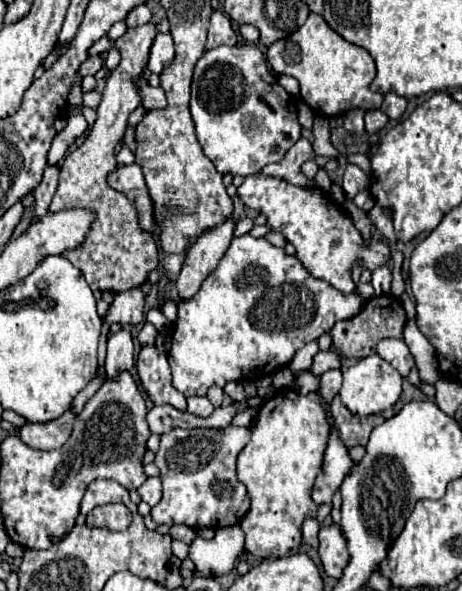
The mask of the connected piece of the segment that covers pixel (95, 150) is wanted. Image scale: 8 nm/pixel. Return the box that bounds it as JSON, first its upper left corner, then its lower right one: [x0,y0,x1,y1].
[50,23,158,293]

